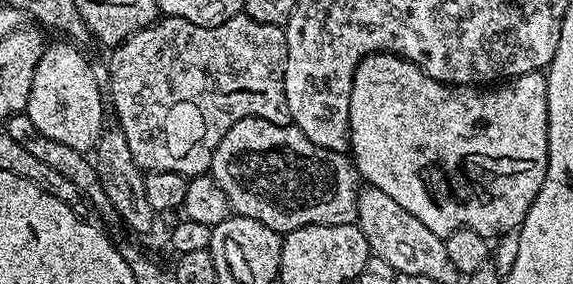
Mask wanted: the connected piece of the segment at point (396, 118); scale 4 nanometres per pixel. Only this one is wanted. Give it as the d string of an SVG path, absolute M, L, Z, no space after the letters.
M372 52L364 56L357 66L352 79L352 93L348 99L348 126L346 135L350 145L350 159L360 173L365 185L382 190L382 194L390 194L402 210L414 214L422 226L430 226L434 234L446 237L459 228L473 228L478 234L489 238L519 229L524 223L526 214L546 178L548 165L548 78L543 71L527 72L521 76L513 76L495 86L469 86L467 84L444 84L440 80L430 78L414 62L396 56L392 52Z

